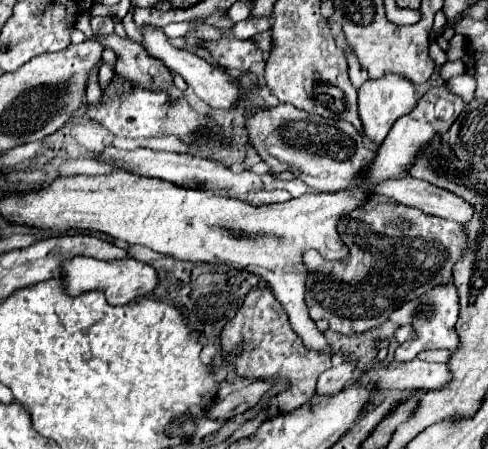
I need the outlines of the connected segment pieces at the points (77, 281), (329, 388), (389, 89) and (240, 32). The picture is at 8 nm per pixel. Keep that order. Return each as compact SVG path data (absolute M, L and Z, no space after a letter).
M78 256L74 258L68 266L66 266L66 276L62 278L66 282L68 294L80 294L86 290L102 290L106 294L108 304L112 306L124 306L130 304L138 298L144 298L148 294L154 292L154 288L158 286L158 274L152 266L138 262L134 258L128 258L120 264L110 264L110 262L100 262L96 258L86 258L86 256Z
M344 362L338 366L332 366L330 370L326 370L316 384L316 394L314 396L334 396L338 394L350 380L352 380L352 372L354 372L354 364Z
M386 74L378 80L368 80L360 90L358 90L358 116L362 120L362 134L368 142L372 144L380 144L386 134L390 132L392 124L404 116L406 112L410 112L416 104L416 90L410 84L410 80L396 76L396 74Z
M246 18L246 20L242 20L242 22L238 22L238 24L232 26L232 34L234 34L236 38L246 40L246 38L252 38L254 34L258 34L258 32L268 30L268 28L270 28L270 20L254 20L254 18Z

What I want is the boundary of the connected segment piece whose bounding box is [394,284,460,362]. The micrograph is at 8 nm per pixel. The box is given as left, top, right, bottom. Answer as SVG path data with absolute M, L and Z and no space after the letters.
M448 284L446 288L434 288L434 292L428 292L424 296L424 310L420 310L412 324L414 324L414 330L418 332L418 338L416 340L410 340L410 342L404 342L396 348L394 352L394 360L396 362L410 362L418 356L418 352L422 350L436 350L436 348L448 348L448 350L456 350L460 346L458 342L458 334L456 334L456 320L458 320L458 294L456 294L456 288L454 284Z

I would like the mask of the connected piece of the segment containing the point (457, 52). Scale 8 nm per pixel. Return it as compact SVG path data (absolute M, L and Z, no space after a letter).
M454 34L454 38L448 42L446 58L448 58L448 62L454 62L454 60L462 60L464 54L466 54L466 42L462 40L462 36Z

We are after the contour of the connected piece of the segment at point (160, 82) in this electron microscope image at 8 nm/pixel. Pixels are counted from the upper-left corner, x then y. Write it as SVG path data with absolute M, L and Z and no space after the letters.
M94 34L92 40L116 52L116 74L128 80L130 86L146 88L152 92L170 92L174 88L170 70L160 60L152 60L152 56L146 54L142 44L128 38L124 40L118 34Z

